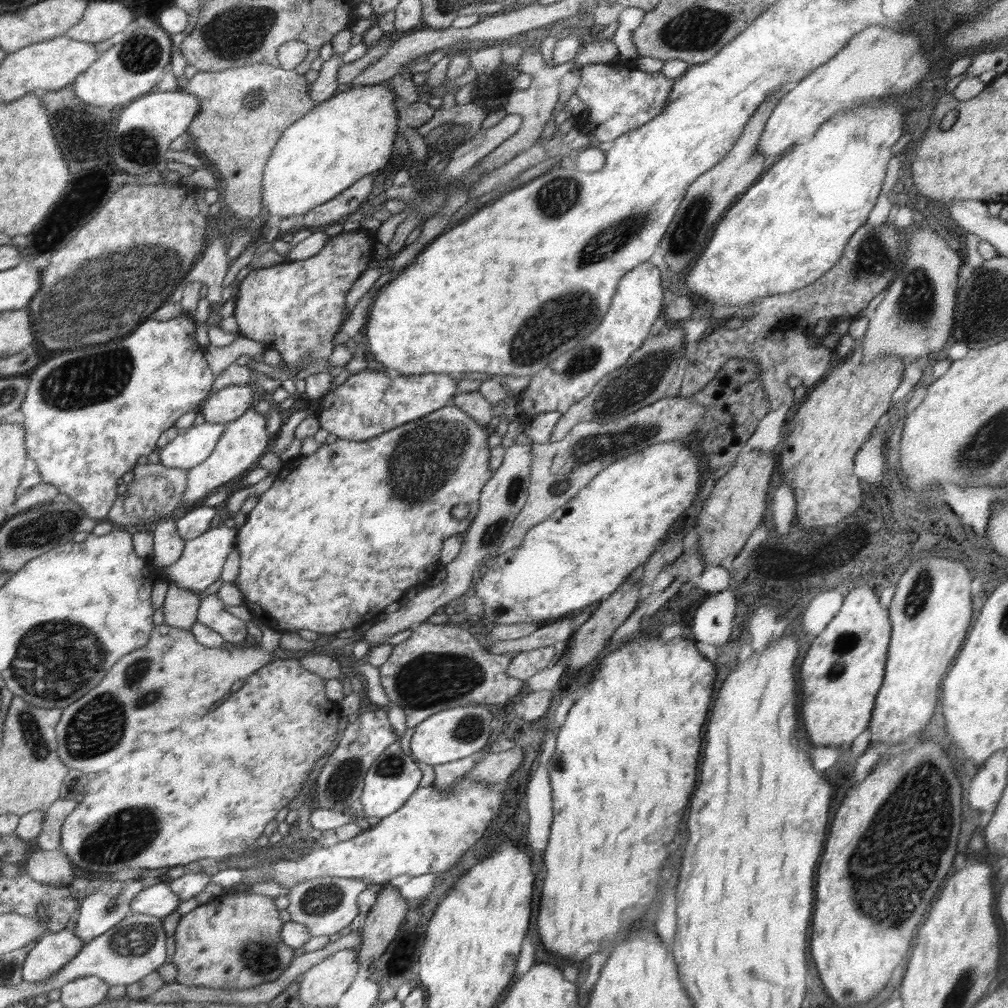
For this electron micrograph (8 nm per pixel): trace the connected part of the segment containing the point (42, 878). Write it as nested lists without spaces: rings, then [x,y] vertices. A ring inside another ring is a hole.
[[[31,850],[24,866],[24,872],[36,882],[44,882],[50,886],[70,885],[73,881],[73,864],[65,855],[64,850]]]

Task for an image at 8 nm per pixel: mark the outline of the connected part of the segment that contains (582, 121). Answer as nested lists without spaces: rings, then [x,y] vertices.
[[[634,61],[620,67],[594,63],[581,69],[582,82],[578,84],[576,96],[585,104],[586,110],[576,116],[577,124],[574,128],[578,128],[581,134],[591,136],[592,145],[596,147],[606,148],[616,138],[640,128],[640,125],[662,114],[676,84],[676,80],[666,78],[660,71],[652,74],[641,72]]]

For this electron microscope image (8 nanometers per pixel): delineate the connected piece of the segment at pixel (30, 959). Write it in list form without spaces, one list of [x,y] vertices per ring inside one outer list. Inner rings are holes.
[[[73,930],[47,932],[36,940],[26,955],[22,978],[26,982],[46,981],[80,954],[85,943]]]

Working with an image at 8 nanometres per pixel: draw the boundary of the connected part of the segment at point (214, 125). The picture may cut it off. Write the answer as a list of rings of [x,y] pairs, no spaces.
[[[256,63],[254,66],[224,71],[198,71],[193,78],[182,84],[182,88],[200,99],[200,111],[188,126],[187,132],[190,140],[196,141],[196,146],[218,170],[217,175],[225,184],[221,199],[234,212],[236,219],[256,218],[262,210],[260,202],[263,202],[263,174],[279,139],[291,124],[311,113],[319,105],[310,94],[310,84],[297,70],[284,70],[266,63]]]

